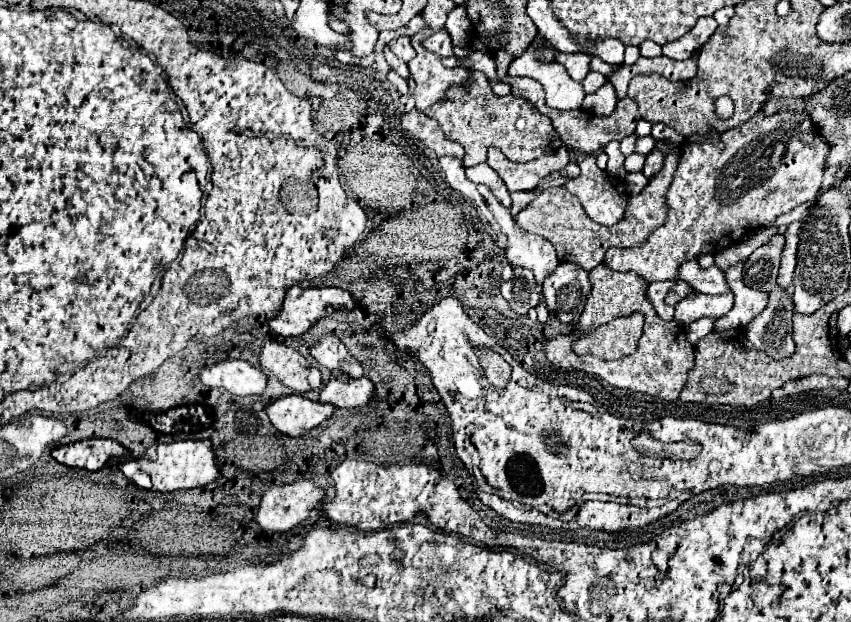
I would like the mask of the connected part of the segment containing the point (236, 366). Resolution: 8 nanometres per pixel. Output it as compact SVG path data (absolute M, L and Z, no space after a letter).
M224 360L224 362L214 364L212 368L204 368L200 372L200 380L206 388L224 388L224 390L228 390L230 394L236 394L236 396L262 394L266 384L268 384L268 376L260 368L254 368L252 364L248 364L244 360Z

